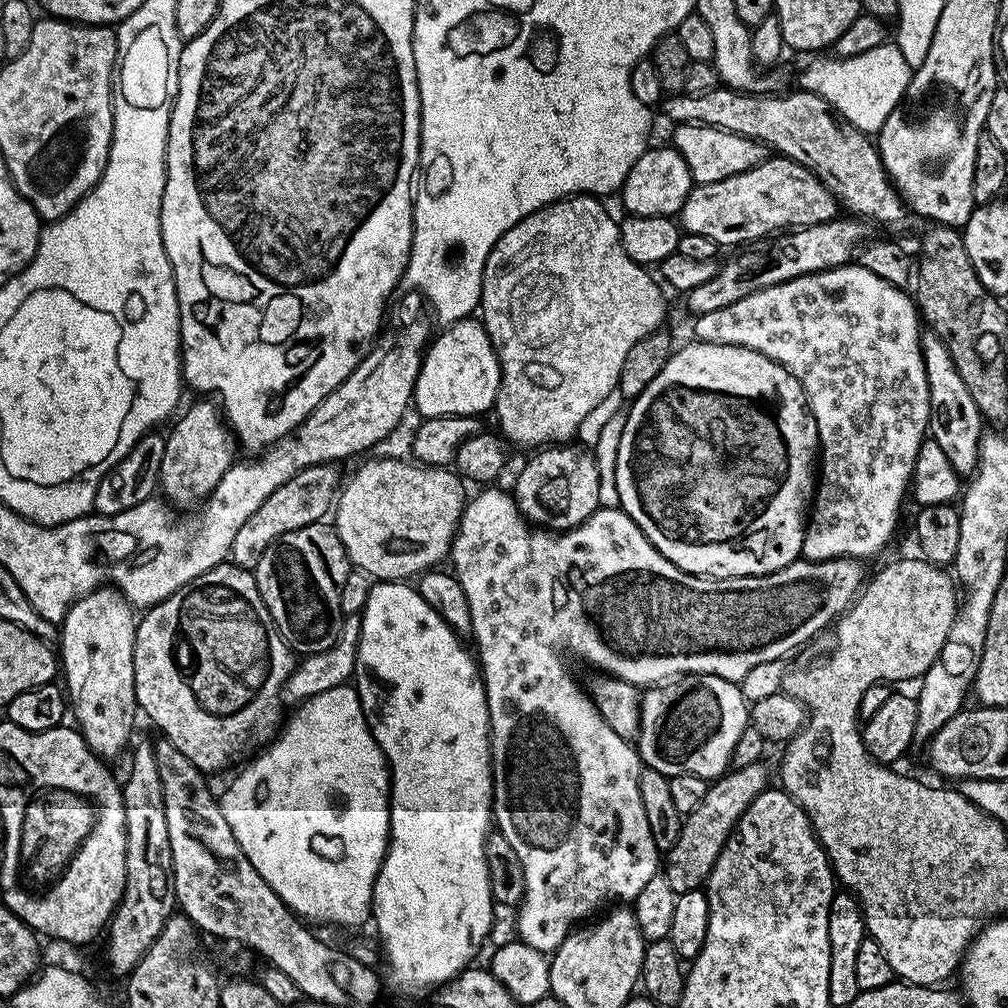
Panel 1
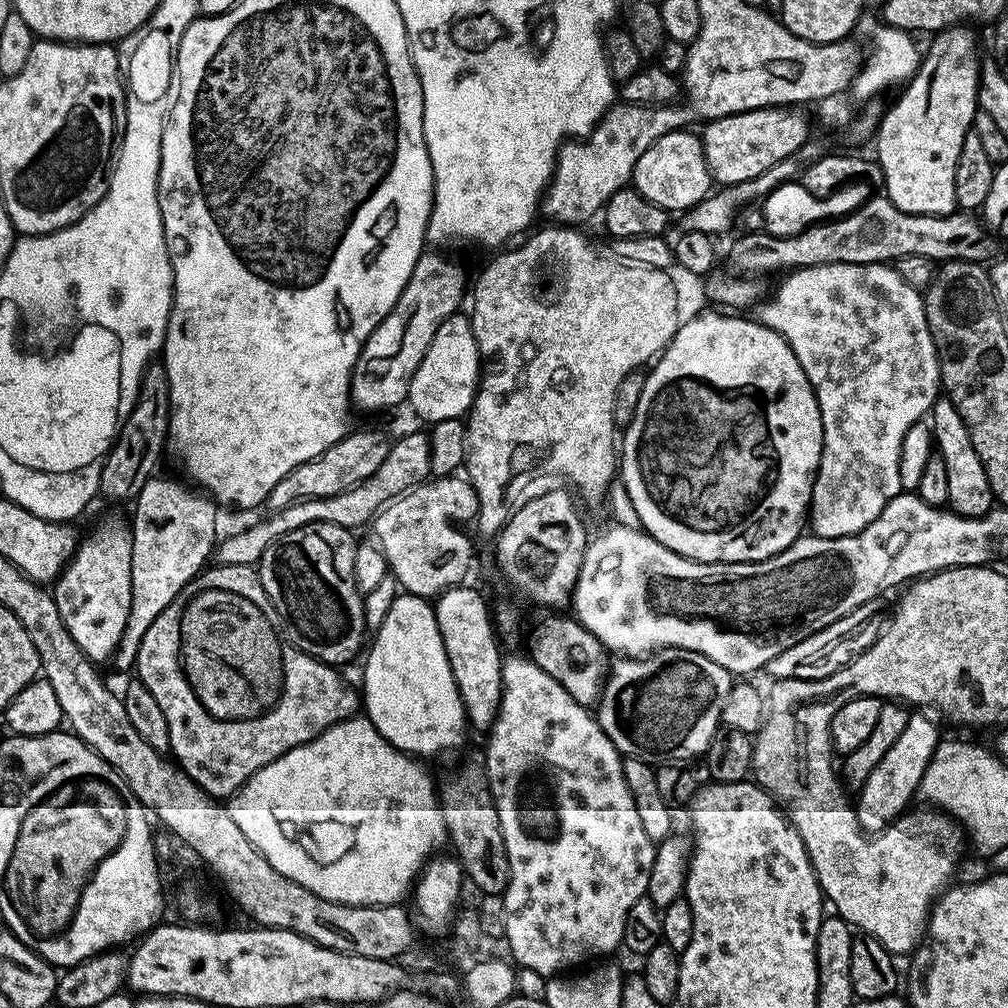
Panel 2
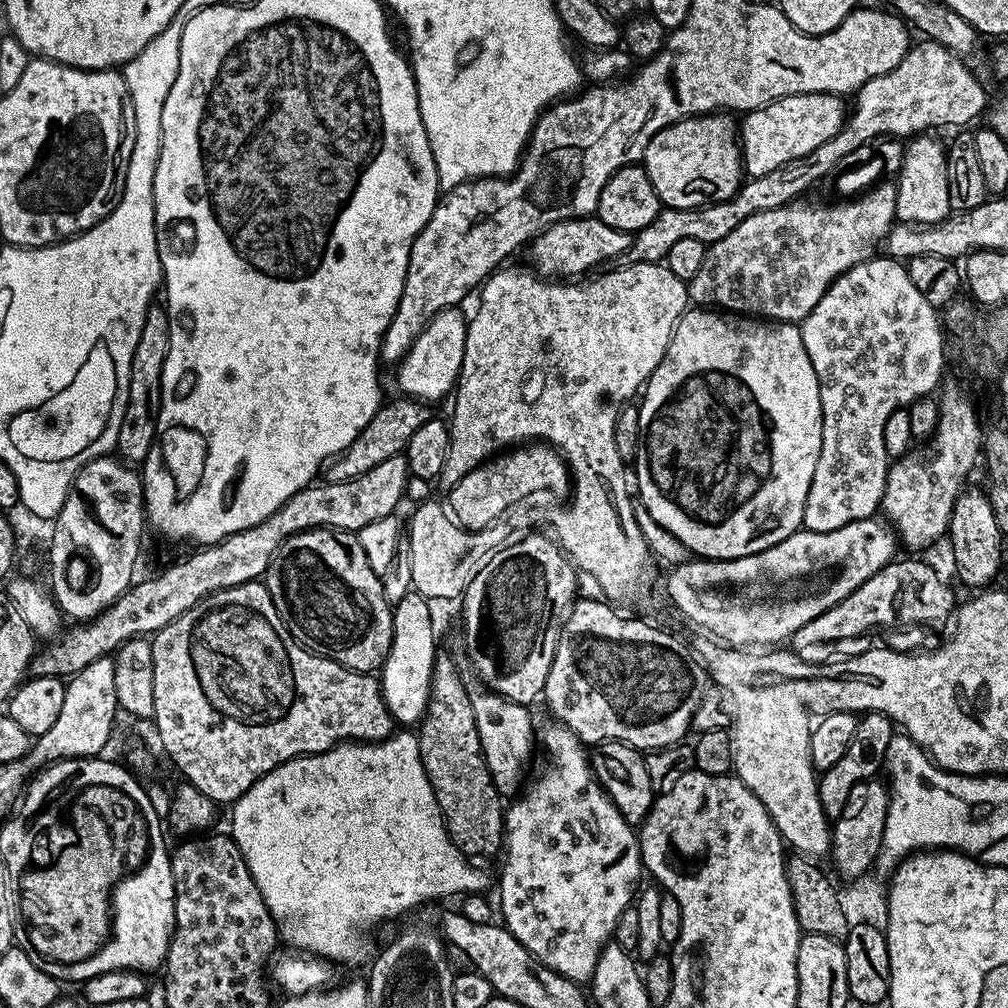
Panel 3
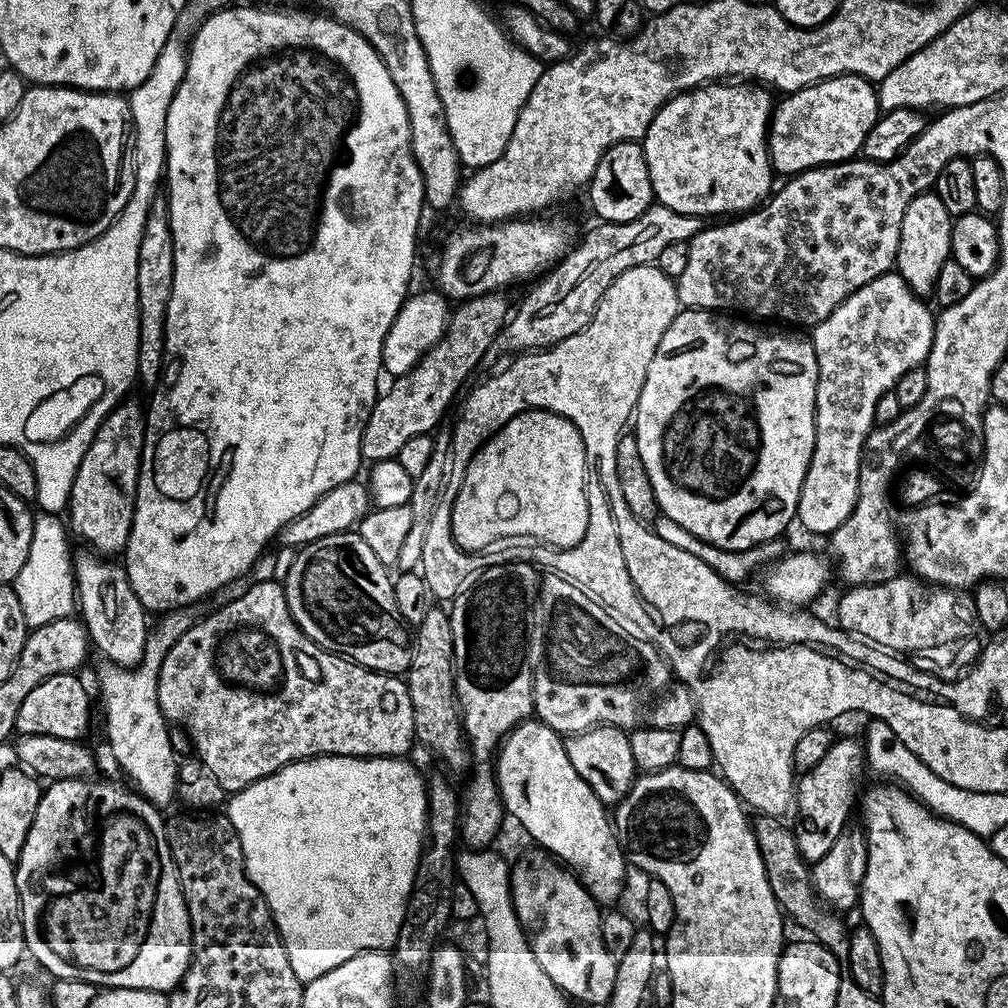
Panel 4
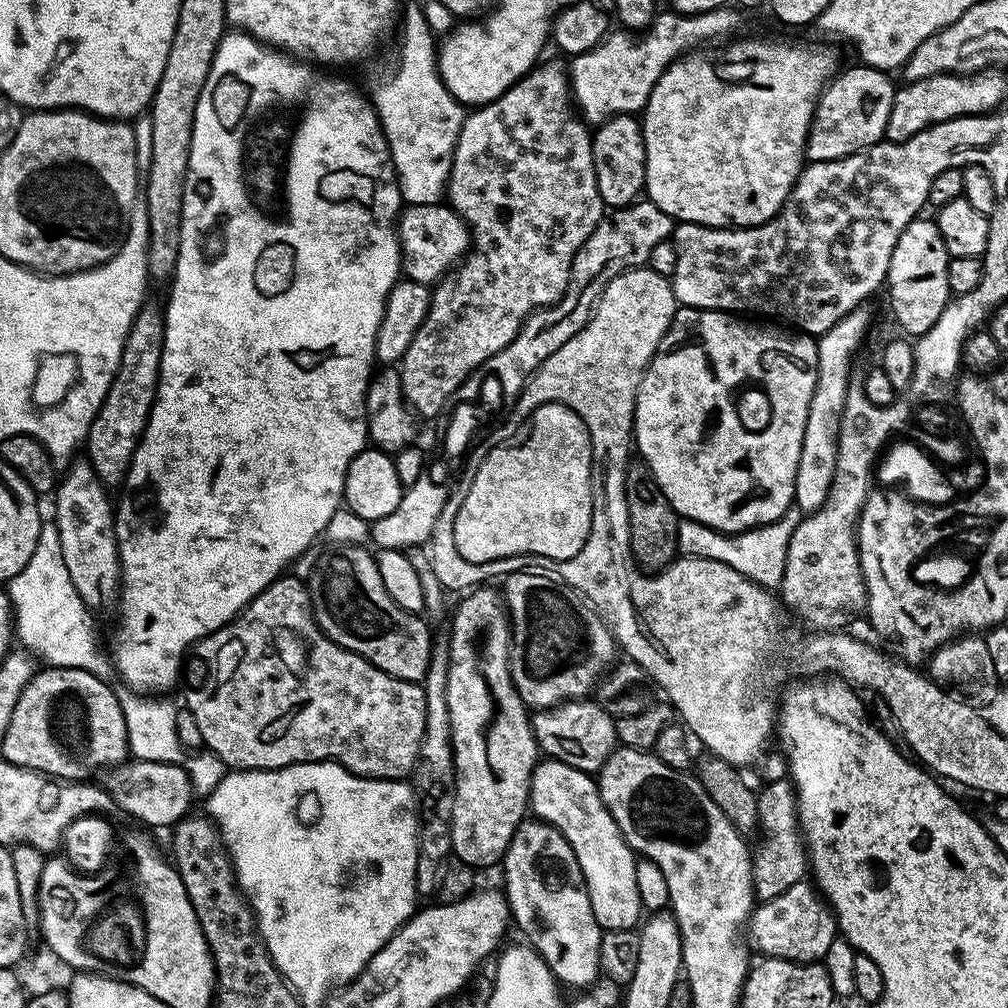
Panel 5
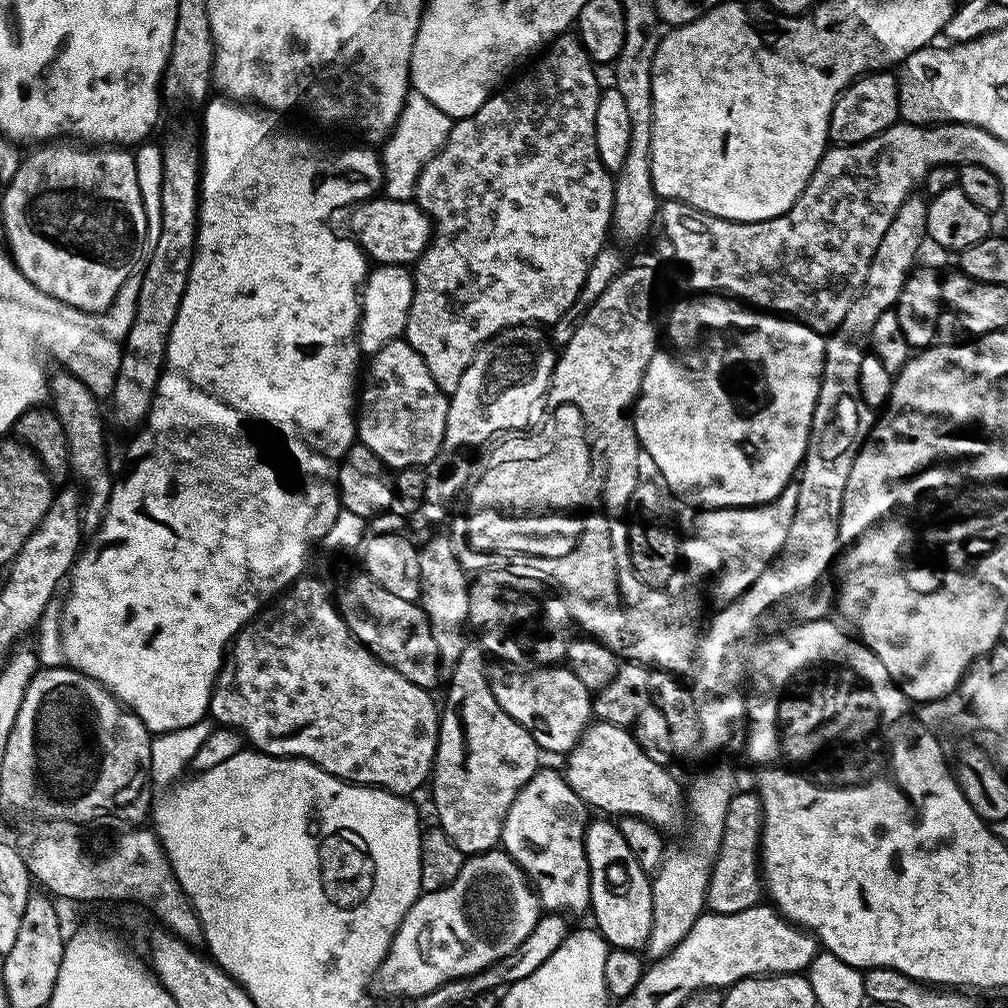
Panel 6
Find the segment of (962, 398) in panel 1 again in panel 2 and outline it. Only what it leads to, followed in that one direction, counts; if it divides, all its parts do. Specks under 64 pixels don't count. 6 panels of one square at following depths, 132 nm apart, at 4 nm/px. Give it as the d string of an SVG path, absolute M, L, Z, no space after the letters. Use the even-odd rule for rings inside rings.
M940 398L932 405L930 423L935 451L946 462L946 479L950 485L947 507L959 516L985 516L994 507L994 497L982 458L978 458L978 450L970 442L970 430L966 430L962 414L958 414L954 402Z

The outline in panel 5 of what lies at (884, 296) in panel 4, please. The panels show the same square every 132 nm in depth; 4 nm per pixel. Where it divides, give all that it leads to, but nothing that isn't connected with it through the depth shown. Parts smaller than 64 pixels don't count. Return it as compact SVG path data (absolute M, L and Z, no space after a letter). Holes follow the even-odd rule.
M867 307L855 308L846 318L842 318L824 335L819 337L818 366L816 367L816 385L814 394L810 398L810 410L806 418L806 430L802 434L802 454L798 458L798 474L796 475L795 507L801 513L817 512L826 502L828 496L833 495L834 466L838 466L838 436L842 426L842 414L846 406L848 385L853 379L852 359L868 332L868 323L872 316Z

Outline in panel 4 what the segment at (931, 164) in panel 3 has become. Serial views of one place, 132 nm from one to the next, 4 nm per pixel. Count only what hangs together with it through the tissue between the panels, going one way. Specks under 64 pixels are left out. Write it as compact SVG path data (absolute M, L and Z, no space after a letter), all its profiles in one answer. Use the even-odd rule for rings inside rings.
M932 190L918 194L910 202L910 206L906 206L906 215L902 217L898 254L894 258L894 268L916 296L931 297L934 282L938 282L938 270L942 270L944 263L951 257L950 234L953 219L946 206L942 206L942 198L938 198Z

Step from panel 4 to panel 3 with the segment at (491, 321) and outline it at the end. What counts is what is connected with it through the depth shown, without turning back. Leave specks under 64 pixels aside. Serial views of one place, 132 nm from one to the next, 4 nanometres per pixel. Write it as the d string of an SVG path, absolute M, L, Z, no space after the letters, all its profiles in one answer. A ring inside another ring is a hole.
M411 398L399 399L392 400L389 404L388 401L381 403L378 414L374 414L374 418L370 418L366 430L362 430L362 434L358 434L358 438L354 438L352 445L339 458L333 459L327 465L326 476L328 472L329 481L353 480L358 474L366 474L366 470L372 470L374 466L381 465L386 459L403 453L414 430L418 430L418 426L422 426L430 419L430 412L428 412L427 403Z

